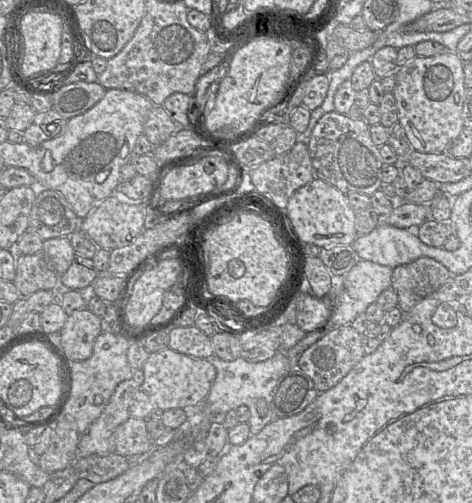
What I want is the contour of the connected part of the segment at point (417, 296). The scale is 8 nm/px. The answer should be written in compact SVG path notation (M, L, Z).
M420 257L393 268L391 287L398 296L398 307L404 313L409 312L450 277L449 270L430 257Z

